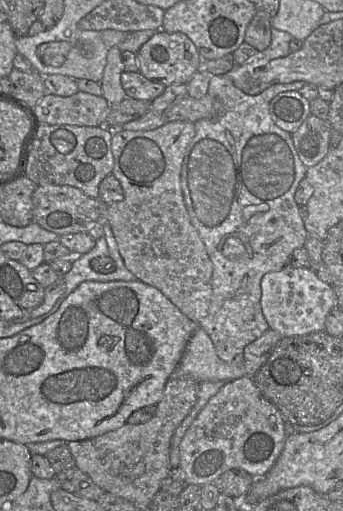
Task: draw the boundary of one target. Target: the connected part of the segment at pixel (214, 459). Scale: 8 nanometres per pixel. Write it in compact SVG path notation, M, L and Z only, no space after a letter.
M250 376L226 382L203 407L180 443L180 465L186 485L204 486L229 469L243 469L253 478L264 477L280 455L286 439L285 422L277 407L267 400Z

